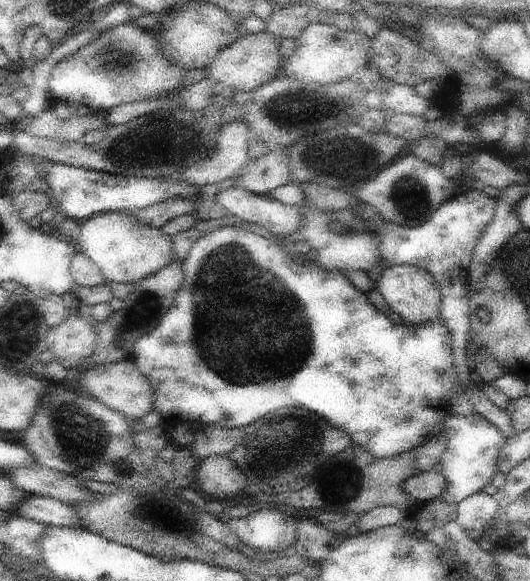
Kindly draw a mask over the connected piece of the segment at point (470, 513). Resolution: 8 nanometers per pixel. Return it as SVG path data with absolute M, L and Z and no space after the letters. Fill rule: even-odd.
M478 492L458 504L454 521L478 543L484 539L486 527L498 515L499 508L494 496Z

